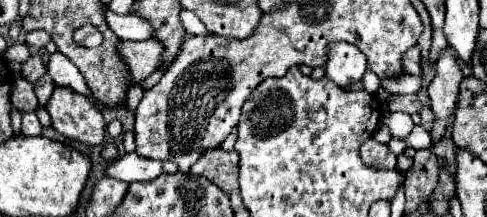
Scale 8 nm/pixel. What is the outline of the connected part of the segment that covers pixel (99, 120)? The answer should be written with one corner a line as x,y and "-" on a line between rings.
56,86
46,106
54,130
86,146
102,146
106,140
106,122
102,110
86,96
68,86

